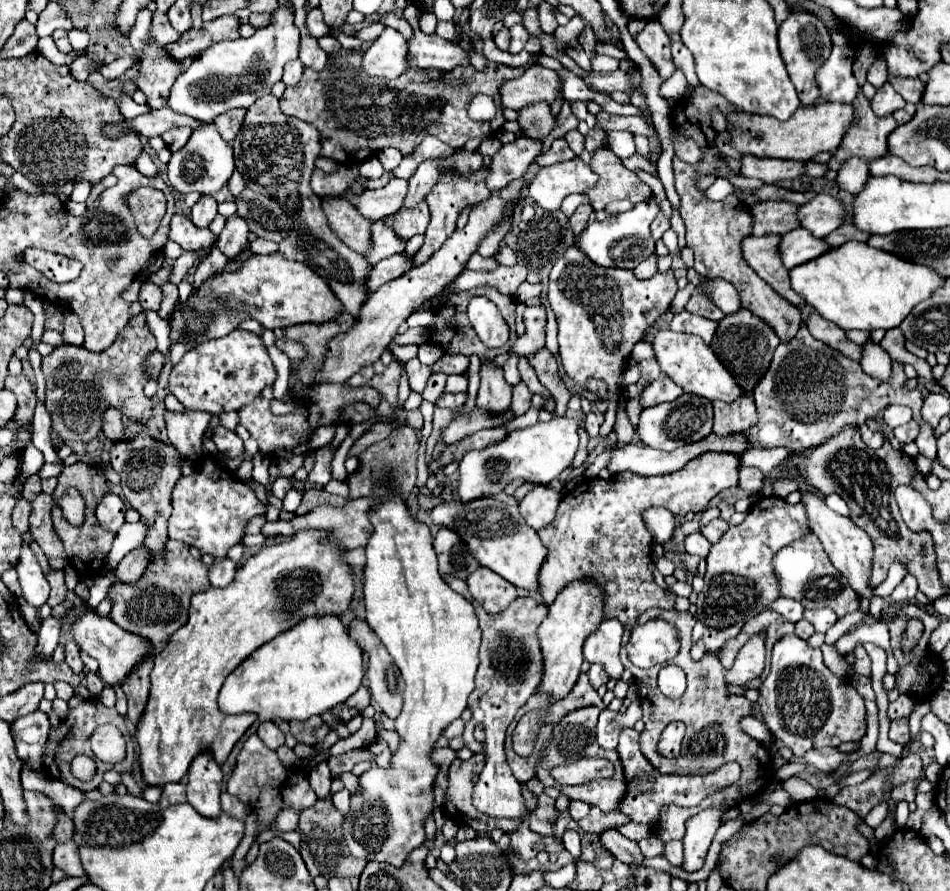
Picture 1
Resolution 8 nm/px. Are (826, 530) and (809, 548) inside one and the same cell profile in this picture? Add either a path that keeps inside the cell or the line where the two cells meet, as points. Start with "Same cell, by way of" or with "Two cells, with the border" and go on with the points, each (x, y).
Two cells, with the border (809, 530), (813, 531), (816, 537), (819, 537), (820, 543), (823, 545), (827, 556), (831, 559), (833, 566), (847, 578), (851, 588), (860, 597)

